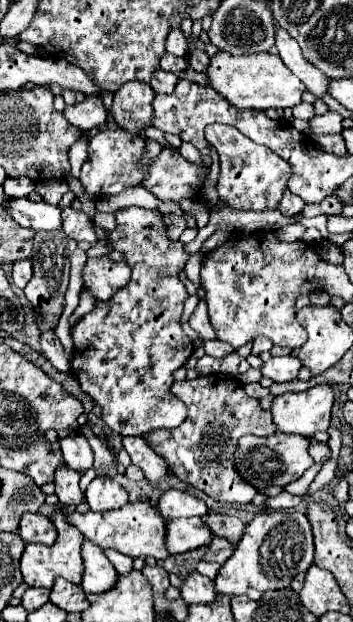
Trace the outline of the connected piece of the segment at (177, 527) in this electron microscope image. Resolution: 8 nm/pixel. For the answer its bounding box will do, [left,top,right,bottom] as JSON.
[166,518,214,554]

